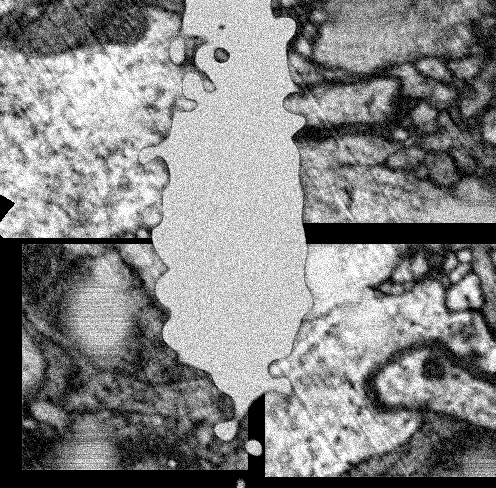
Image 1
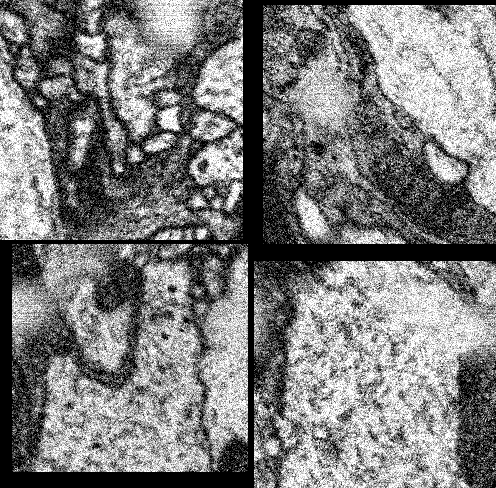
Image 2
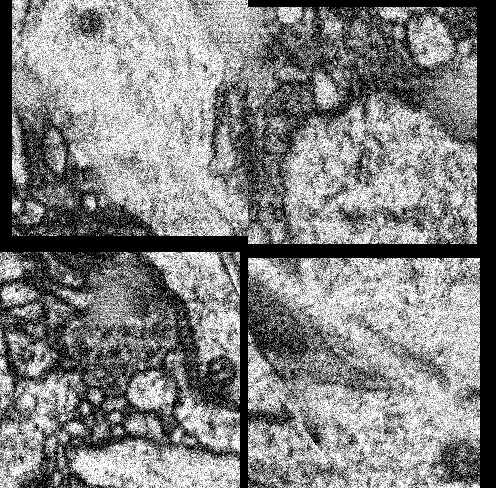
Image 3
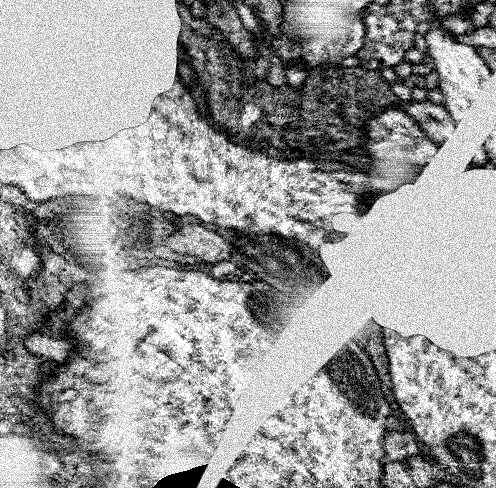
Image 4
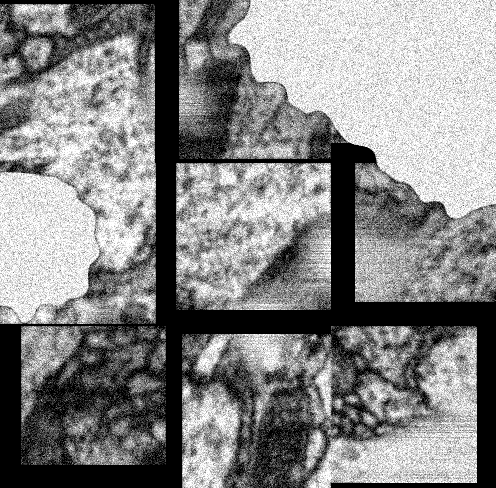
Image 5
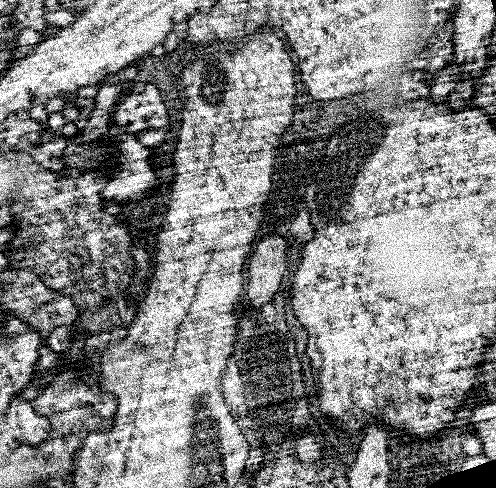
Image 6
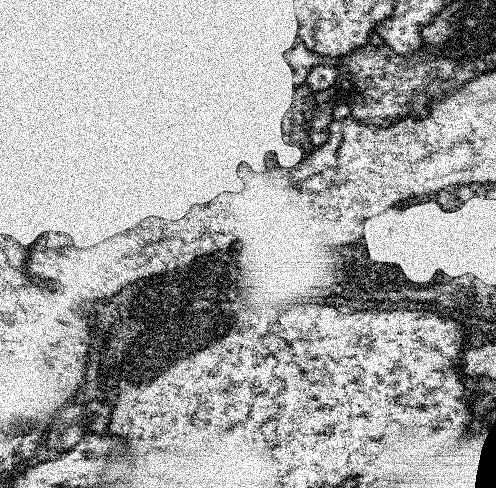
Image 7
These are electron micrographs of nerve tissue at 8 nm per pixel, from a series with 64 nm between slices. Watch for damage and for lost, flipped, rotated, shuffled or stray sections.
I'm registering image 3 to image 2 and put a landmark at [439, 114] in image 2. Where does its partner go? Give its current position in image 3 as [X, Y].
[192, 123]

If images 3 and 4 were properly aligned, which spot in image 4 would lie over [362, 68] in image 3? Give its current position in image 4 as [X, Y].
[41, 390]

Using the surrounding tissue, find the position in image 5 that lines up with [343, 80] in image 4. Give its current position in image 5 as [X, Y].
[341, 362]

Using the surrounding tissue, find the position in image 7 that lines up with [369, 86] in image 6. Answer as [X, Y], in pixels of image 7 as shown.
[85, 376]

